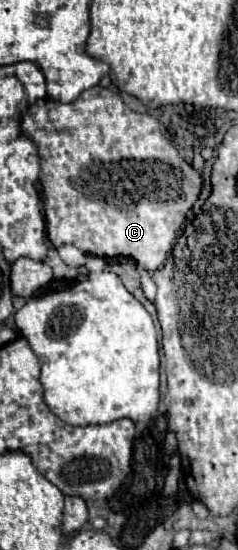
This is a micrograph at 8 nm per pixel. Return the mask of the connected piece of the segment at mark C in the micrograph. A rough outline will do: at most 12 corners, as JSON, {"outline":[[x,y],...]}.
{"outline":[[93,86],[37,100],[47,236],[163,266],[203,176]]}

